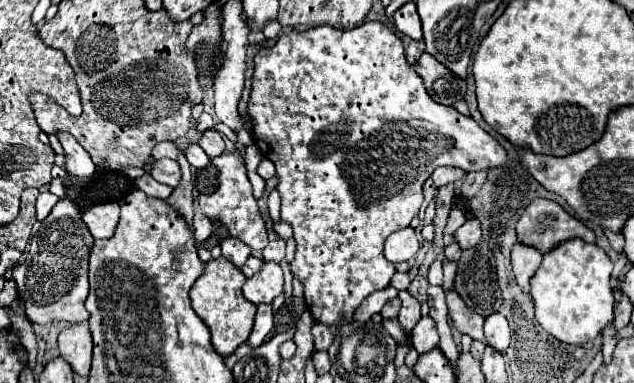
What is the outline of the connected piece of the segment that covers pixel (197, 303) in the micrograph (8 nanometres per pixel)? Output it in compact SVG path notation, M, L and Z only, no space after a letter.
M220 257L220 259L212 259L206 263L202 277L198 277L190 289L192 309L208 325L208 329L212 333L214 349L222 357L230 357L238 349L238 345L246 343L246 339L250 337L252 325L254 325L256 305L244 299L244 295L242 295L244 283L246 283L244 273L240 273L240 269L234 267L228 259Z

